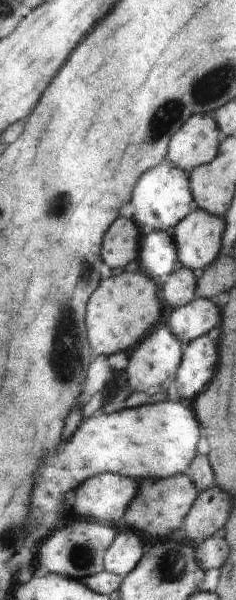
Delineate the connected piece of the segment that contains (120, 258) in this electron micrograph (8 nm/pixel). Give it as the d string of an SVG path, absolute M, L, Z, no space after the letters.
M121 217L115 225L113 231L105 237L105 261L113 269L125 269L139 257L139 247L141 247L141 235L137 225L131 219Z

